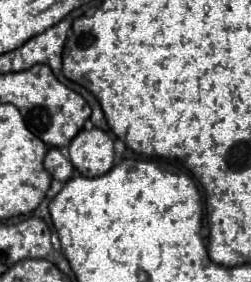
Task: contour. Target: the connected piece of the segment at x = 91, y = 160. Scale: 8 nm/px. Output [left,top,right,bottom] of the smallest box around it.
[69,130,113,176]

